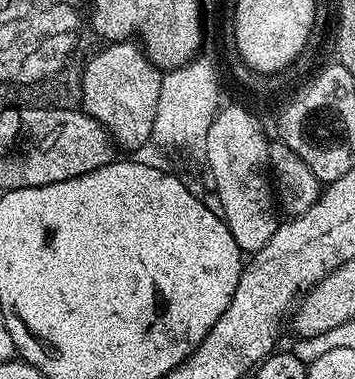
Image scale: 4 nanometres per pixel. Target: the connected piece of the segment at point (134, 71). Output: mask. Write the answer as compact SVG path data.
M112 41L82 67L82 110L94 121L98 121L109 133L117 148L136 151L139 147L149 146L154 133L154 117L158 117L158 93L162 93L164 75L161 68L148 60L144 48L136 41Z

